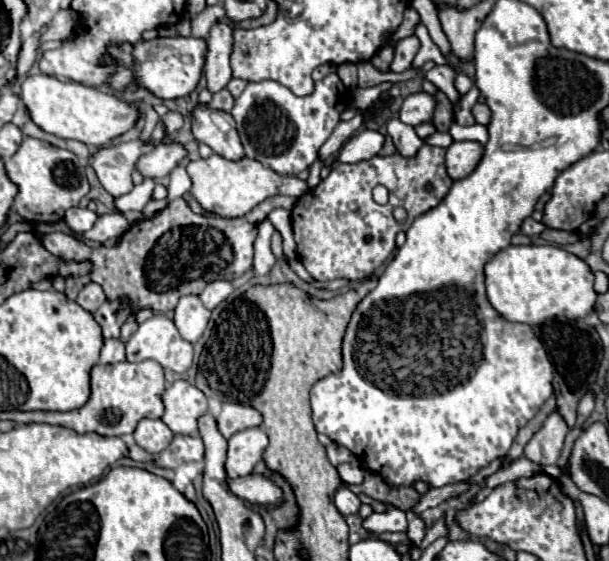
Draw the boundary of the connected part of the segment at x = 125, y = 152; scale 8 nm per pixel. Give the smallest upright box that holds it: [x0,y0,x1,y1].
[89,141,153,197]

